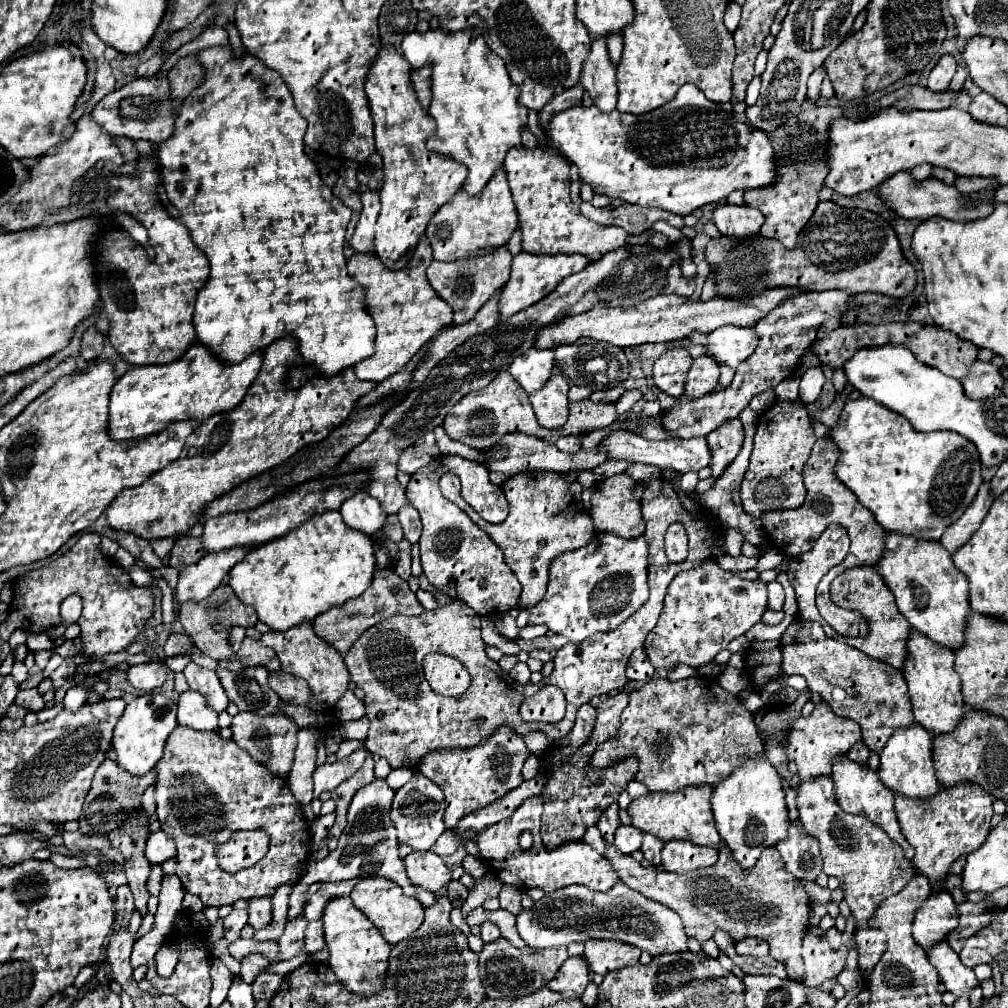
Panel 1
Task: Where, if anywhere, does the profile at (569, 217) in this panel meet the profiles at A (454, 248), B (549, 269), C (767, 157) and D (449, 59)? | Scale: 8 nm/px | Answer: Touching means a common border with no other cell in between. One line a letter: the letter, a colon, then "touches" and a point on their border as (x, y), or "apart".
A: touches (512, 197)
B: touches (558, 254)
C: touches (557, 153)
D: touches (507, 152)

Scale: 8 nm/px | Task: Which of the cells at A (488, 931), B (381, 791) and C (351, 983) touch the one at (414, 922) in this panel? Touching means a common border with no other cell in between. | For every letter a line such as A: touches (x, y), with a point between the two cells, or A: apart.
A: apart
B: touches (390, 880)
C: touches (370, 921)

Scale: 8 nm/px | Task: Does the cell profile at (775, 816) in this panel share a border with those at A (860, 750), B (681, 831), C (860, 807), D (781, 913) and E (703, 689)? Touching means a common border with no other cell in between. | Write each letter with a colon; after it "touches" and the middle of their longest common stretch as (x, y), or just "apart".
A: apart
B: touches (714, 817)
C: apart
D: touches (739, 863)
E: touches (737, 766)

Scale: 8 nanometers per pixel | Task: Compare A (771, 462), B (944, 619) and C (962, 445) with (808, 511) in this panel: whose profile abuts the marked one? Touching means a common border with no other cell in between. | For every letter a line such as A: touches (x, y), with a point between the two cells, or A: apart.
A: touches (803, 483)
B: touches (882, 550)
C: touches (850, 489)

